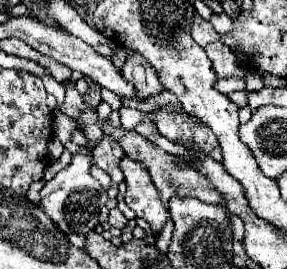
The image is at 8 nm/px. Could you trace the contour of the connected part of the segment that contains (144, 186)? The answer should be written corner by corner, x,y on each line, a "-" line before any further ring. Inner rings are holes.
124,157
120,161
122,173
124,173
124,181
128,185
126,189
126,205
142,219
146,219
152,227
152,231
156,235
162,233
162,227
168,221
168,207
162,203
158,189
154,187
148,169
138,163
132,161
128,157

